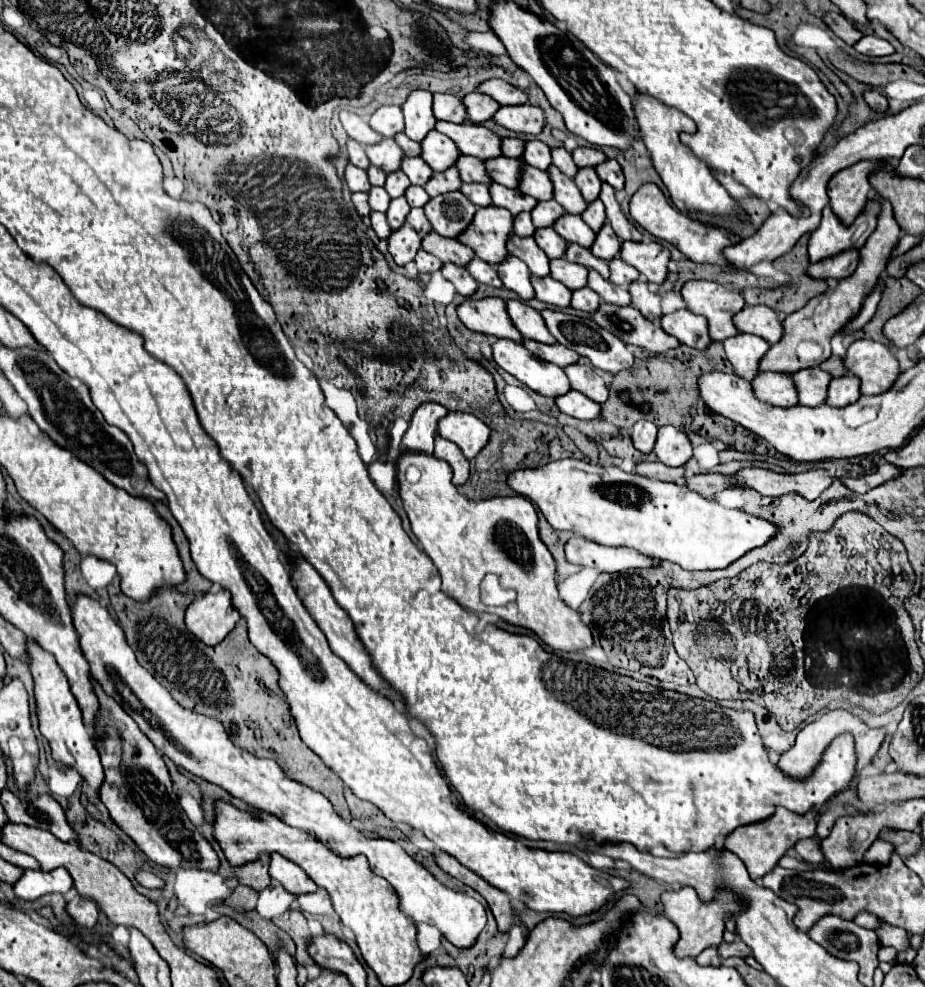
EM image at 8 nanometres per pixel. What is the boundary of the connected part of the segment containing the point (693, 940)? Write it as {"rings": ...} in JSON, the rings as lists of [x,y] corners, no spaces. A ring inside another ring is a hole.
{"rings":[[[685,886],[677,892],[663,892],[661,904],[663,904],[663,916],[669,918],[679,930],[679,940],[675,944],[675,956],[679,956],[679,958],[685,958],[685,956],[695,958],[705,948],[717,946],[721,942],[721,936],[725,930],[725,918],[739,910],[737,898],[729,896],[727,892],[717,894],[717,898],[711,904],[701,904],[697,898],[697,892],[689,886]]]}

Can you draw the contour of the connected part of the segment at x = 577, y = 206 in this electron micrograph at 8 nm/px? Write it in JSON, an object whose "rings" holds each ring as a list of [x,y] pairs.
{"rings":[[[553,164],[547,168],[547,174],[553,182],[553,198],[565,208],[565,212],[581,214],[581,210],[585,208],[585,200],[581,198],[581,192],[577,190],[573,178],[561,174]]]}

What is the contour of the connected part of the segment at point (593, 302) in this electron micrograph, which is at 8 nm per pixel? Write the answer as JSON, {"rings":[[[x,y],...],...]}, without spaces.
{"rings":[[[579,288],[573,290],[571,294],[571,306],[575,310],[583,310],[583,312],[593,312],[597,308],[597,302],[601,302],[601,298],[591,290],[591,288]]]}

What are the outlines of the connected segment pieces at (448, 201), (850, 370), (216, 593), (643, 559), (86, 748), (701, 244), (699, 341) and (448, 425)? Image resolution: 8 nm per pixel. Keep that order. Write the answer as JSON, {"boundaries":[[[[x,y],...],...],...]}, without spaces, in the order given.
{"boundaries":[[[[447,192],[431,198],[423,212],[433,230],[447,238],[457,238],[473,220],[475,206],[461,192]]],[[[855,340],[843,358],[845,374],[857,376],[861,394],[881,394],[899,376],[899,362],[893,352],[873,340]]],[[[219,588],[189,604],[185,626],[205,646],[217,646],[233,630],[239,618],[239,612],[231,606],[231,594]]],[[[573,536],[565,544],[565,556],[571,564],[591,566],[601,572],[621,572],[629,568],[649,568],[655,566],[655,560],[645,554],[637,554],[633,548],[609,548],[595,544],[587,538]]],[[[27,640],[27,650],[31,656],[31,674],[35,678],[35,700],[37,700],[37,716],[39,716],[39,730],[41,734],[49,740],[51,750],[53,750],[53,758],[57,762],[63,762],[71,768],[75,768],[83,782],[87,782],[93,790],[99,790],[103,784],[103,766],[101,766],[101,756],[99,750],[93,742],[93,736],[89,732],[89,728],[83,726],[81,720],[81,710],[77,706],[75,696],[69,690],[69,682],[65,678],[65,674],[59,670],[55,658],[51,654],[43,654],[41,648],[35,646],[33,640]]],[[[643,184],[631,198],[629,202],[629,210],[631,210],[631,216],[637,224],[641,224],[649,234],[653,234],[655,238],[659,240],[665,240],[669,244],[673,244],[677,250],[681,250],[687,258],[691,258],[693,262],[699,262],[699,264],[717,264],[717,266],[723,266],[727,264],[725,258],[721,258],[721,250],[729,244],[737,244],[739,238],[733,236],[733,234],[727,234],[725,230],[719,230],[719,228],[713,228],[713,226],[705,226],[705,224],[699,224],[695,220],[691,220],[689,216],[681,214],[677,208],[673,208],[669,204],[669,200],[665,198],[665,194],[659,190],[657,184]]],[[[675,310],[671,314],[661,316],[661,328],[675,336],[679,342],[693,346],[697,350],[705,350],[707,344],[711,342],[707,334],[707,322],[705,318],[689,312],[689,310]]],[[[463,412],[447,414],[439,422],[437,430],[445,440],[455,442],[467,458],[477,456],[489,442],[491,434],[491,428],[485,422],[481,422],[473,414],[463,414]]]]}

